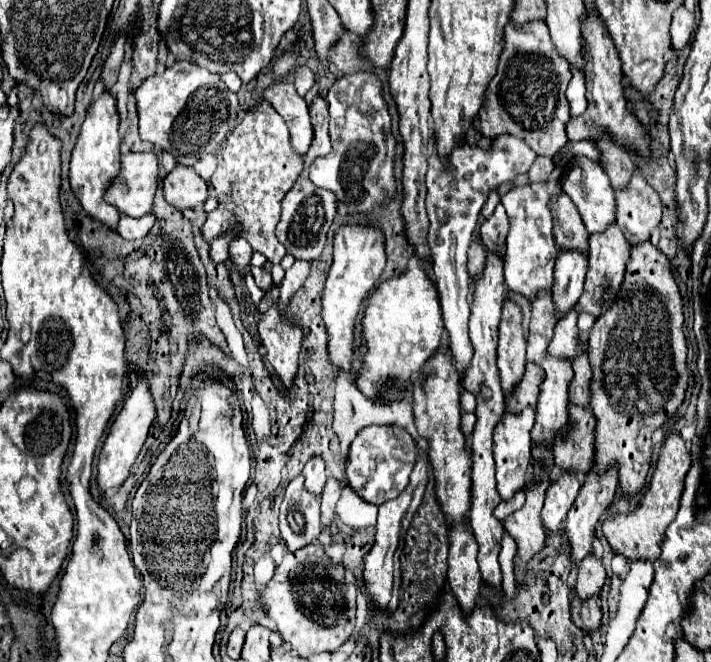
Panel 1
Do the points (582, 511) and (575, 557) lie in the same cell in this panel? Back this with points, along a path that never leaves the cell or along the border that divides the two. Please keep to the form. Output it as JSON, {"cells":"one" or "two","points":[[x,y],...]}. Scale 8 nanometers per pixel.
{"cells":"one","points":[[573,526]]}

